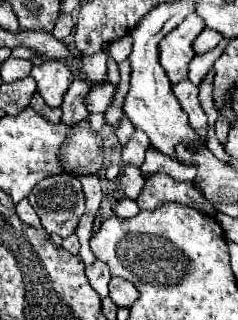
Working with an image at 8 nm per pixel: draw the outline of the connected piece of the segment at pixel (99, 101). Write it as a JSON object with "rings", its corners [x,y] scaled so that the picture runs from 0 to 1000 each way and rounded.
{"rings":[[[450,259],[450,272],[391,272],[382,297],[366,297],[366,347],[374,353],[441,353],[475,322],[475,297],[492,266]]]}

